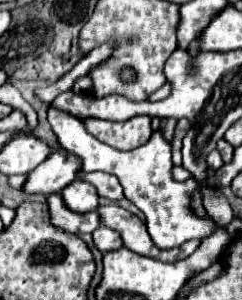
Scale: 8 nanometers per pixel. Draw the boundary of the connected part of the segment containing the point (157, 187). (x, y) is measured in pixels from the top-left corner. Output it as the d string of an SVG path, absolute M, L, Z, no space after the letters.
M54 106L48 108L48 122L50 122L52 132L56 134L60 146L82 158L82 172L100 170L106 174L114 174L120 180L120 184L124 186L124 196L144 212L148 232L150 232L152 240L156 242L156 246L160 246L162 250L176 248L190 238L208 236L218 228L210 218L202 220L202 218L194 216L194 212L190 208L190 194L198 192L198 184L192 178L188 182L176 182L172 178L172 164L166 162L166 158L170 158L170 146L164 140L160 130L154 132L152 138L144 146L138 146L128 152L120 152L120 150L100 142L98 138L94 138L78 118L74 118Z

